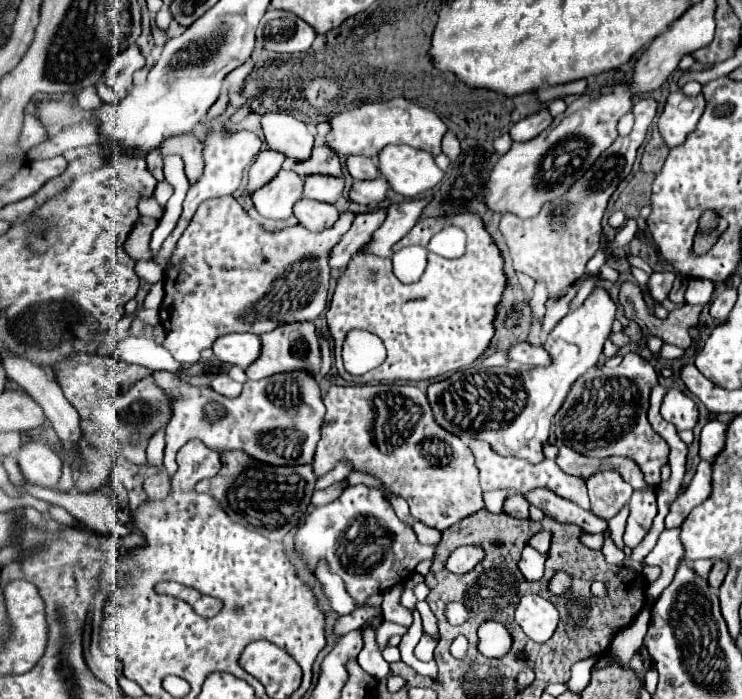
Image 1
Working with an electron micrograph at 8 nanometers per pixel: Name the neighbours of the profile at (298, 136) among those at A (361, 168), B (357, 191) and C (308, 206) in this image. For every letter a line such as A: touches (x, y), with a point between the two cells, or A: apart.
A: apart
B: apart
C: apart

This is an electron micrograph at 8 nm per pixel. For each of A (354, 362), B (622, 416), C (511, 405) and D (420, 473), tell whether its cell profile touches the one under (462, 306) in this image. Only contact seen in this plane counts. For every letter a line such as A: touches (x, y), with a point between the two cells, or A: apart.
A: touches (373, 368)
B: apart
C: touches (460, 369)
D: touches (384, 381)

